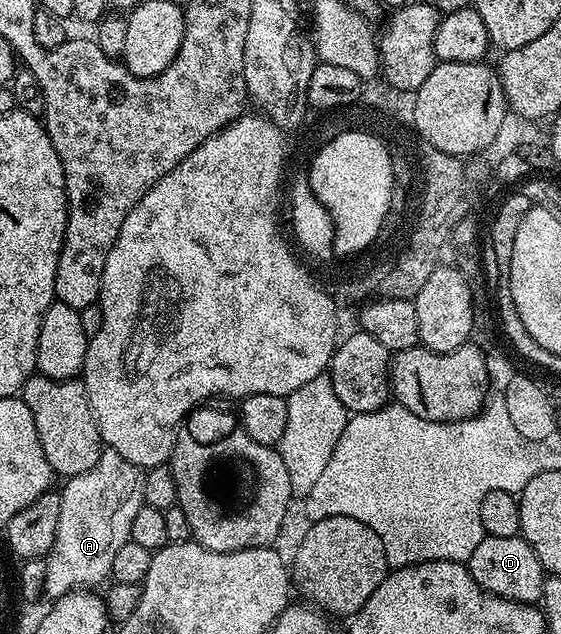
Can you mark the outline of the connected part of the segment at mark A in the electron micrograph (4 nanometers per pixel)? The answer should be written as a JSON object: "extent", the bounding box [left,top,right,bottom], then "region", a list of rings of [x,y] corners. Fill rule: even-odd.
{"extent":[44,448,145,600],"region":[[[108,448],[102,449],[101,456],[96,462],[94,468],[91,468],[90,472],[81,473],[79,476],[75,476],[68,479],[64,484],[65,488],[60,491],[61,502],[60,502],[60,514],[59,514],[59,528],[56,529],[56,540],[49,550],[49,553],[45,557],[46,574],[44,576],[44,593],[50,594],[50,599],[56,600],[61,598],[71,590],[93,588],[95,584],[101,583],[105,578],[106,580],[111,576],[111,563],[115,560],[115,553],[123,546],[125,542],[129,541],[131,532],[131,523],[135,518],[135,514],[139,508],[144,505],[143,496],[143,484],[145,483],[144,469],[135,464],[131,464],[125,457],[121,456],[114,450]]]}

